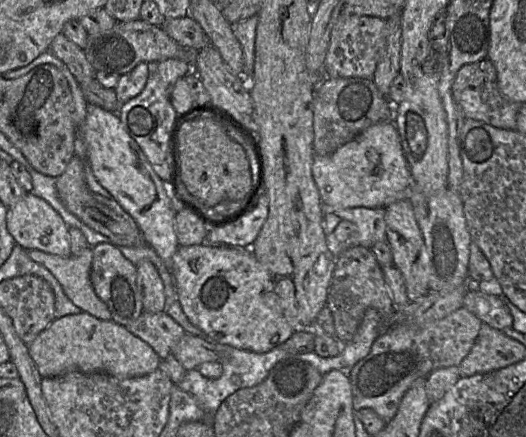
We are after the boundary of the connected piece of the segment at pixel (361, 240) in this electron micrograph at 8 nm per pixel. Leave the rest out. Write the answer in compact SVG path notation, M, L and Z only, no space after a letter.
M345 208L337 209L334 213L356 225L357 230L350 239L350 245L370 249L377 242L387 242L384 208Z

